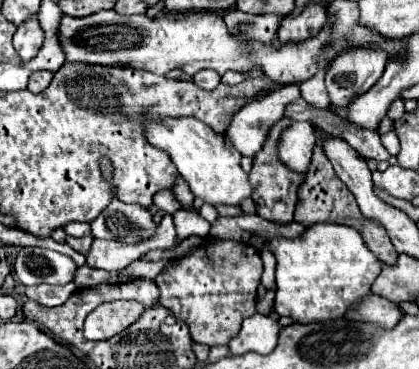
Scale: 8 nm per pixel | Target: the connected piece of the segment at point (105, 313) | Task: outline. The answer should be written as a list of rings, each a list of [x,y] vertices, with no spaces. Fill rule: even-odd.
[[[117,300],[102,303],[98,309],[94,309],[94,311],[86,317],[86,321],[84,321],[84,337],[86,337],[86,339],[92,339],[92,341],[108,339],[108,337],[120,333],[126,325],[132,325],[136,319],[139,319],[142,311],[144,311],[144,305],[134,300]]]

